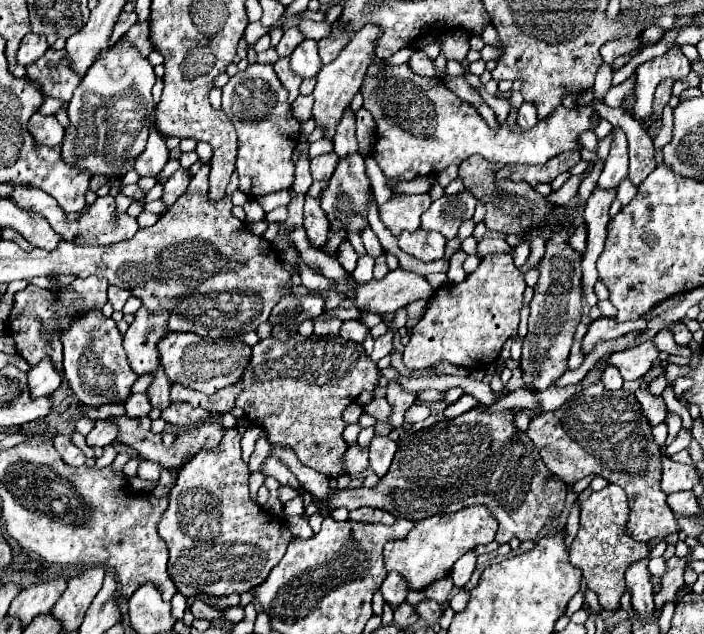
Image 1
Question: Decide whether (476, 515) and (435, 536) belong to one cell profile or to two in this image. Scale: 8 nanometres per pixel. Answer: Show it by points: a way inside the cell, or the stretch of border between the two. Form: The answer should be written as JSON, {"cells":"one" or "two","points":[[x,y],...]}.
{"cells":"one","points":[[468,521]]}

